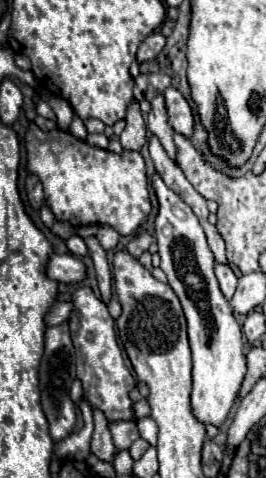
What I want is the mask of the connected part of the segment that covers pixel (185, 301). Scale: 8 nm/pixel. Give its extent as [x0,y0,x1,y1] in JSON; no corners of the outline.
[152,172,246,426]

